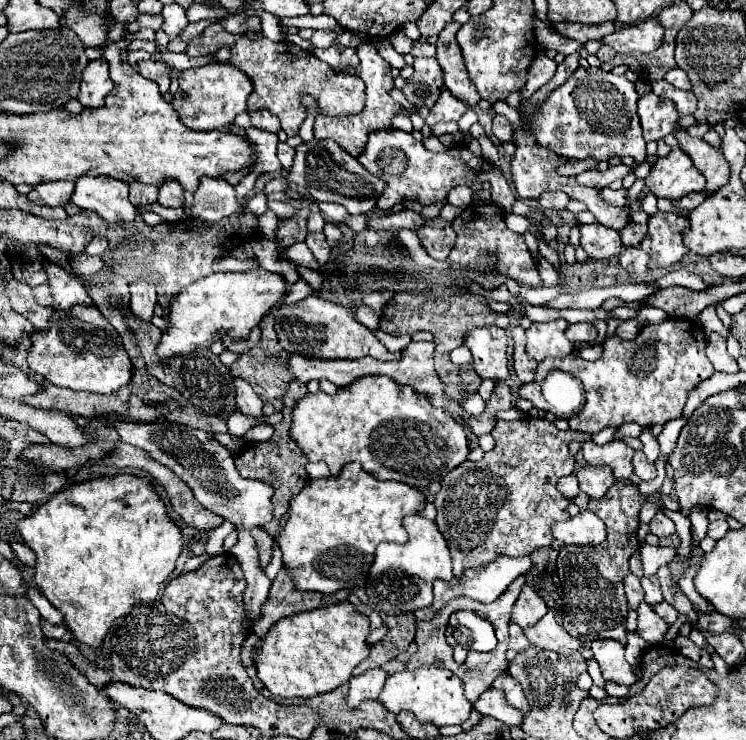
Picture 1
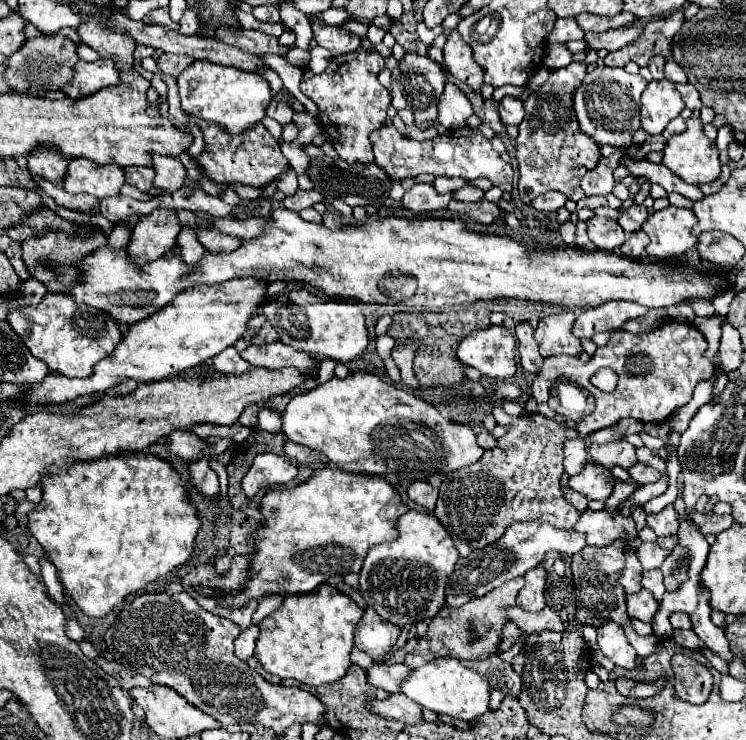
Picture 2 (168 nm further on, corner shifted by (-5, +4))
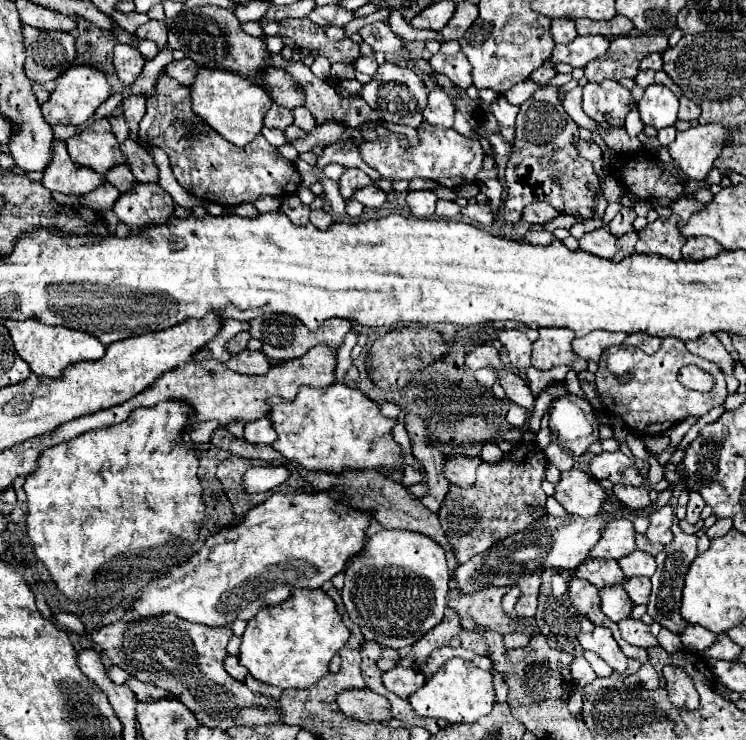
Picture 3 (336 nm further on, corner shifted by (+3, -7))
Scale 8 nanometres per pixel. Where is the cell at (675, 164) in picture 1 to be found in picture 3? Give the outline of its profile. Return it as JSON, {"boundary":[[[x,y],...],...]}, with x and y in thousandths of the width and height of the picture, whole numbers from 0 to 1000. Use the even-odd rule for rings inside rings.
{"boundary":[[[936,169],[909,177],[906,188],[895,196],[895,207],[922,242],[944,245],[957,226],[971,193],[973,174],[965,169]]]}

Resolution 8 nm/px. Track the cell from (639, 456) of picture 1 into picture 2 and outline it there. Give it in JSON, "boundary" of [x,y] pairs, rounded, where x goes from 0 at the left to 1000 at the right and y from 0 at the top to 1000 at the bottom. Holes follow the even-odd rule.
{"boundary":[[[850,627],[845,635],[842,635],[842,641],[847,643],[847,649],[853,651],[853,654],[871,654],[871,651],[882,651],[885,649],[885,638],[879,635],[879,632],[874,632],[874,630],[866,630],[866,627]]]}

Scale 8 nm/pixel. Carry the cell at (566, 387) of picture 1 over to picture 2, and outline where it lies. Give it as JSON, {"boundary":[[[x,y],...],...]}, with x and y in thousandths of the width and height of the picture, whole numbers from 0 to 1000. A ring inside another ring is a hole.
{"boundary":[[[748,514],[740,527],[737,527],[737,543],[740,554],[751,562],[756,562],[759,568],[775,570],[783,562],[794,559],[796,554],[796,538],[791,530],[786,530],[783,524],[777,524],[769,516],[761,514]]]}

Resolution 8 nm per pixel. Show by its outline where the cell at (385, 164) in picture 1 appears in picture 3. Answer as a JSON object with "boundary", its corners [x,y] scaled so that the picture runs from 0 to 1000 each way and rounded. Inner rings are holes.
{"boundary":[[[568,166],[560,174],[560,188],[563,193],[558,199],[539,201],[534,196],[531,182],[517,182],[517,185],[507,185],[504,191],[485,191],[480,196],[480,204],[488,220],[493,220],[515,242],[523,245],[539,245],[539,242],[552,245],[563,239],[563,242],[579,242],[592,253],[606,253],[606,255],[638,247],[638,236],[641,231],[646,231],[646,218],[649,218],[649,204],[641,191],[630,191],[617,180],[611,180],[609,174],[584,172],[574,166]]]}

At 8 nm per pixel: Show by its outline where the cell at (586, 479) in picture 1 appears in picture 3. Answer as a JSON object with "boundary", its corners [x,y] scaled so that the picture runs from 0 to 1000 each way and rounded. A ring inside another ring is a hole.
{"boundary":[[[764,634],[753,639],[751,653],[745,655],[743,674],[764,693],[775,699],[796,699],[804,693],[812,666],[788,636]]]}

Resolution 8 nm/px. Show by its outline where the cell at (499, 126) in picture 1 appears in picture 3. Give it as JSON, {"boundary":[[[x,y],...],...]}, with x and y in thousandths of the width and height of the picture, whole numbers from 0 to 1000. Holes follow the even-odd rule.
{"boundary":[[[670,128],[660,142],[657,142],[662,158],[668,161],[670,169],[678,169],[678,172],[689,172],[689,164],[692,164],[692,155],[694,155],[694,145],[684,142],[676,128]]]}

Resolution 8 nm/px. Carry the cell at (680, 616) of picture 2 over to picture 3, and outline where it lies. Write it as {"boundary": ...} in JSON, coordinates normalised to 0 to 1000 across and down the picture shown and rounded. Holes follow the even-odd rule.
{"boundary":[[[922,842],[922,845],[917,847],[917,853],[912,855],[912,866],[914,866],[917,877],[941,885],[944,877],[952,874],[952,872],[960,866],[960,855],[944,850],[944,847],[938,847],[938,845]]]}

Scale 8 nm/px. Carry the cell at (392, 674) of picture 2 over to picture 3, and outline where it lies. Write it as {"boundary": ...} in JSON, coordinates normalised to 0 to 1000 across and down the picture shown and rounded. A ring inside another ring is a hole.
{"boundary":[[[528,901],[512,912],[515,928],[536,942],[547,942],[552,934],[563,931],[568,926],[568,920],[571,920],[571,915],[563,907],[542,904],[542,901]]]}

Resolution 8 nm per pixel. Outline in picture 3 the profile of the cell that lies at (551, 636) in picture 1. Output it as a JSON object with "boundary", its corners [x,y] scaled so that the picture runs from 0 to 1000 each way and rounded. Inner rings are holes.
{"boundary":[[[654,793],[649,799],[633,804],[617,804],[614,799],[603,799],[601,818],[614,826],[619,847],[627,853],[641,853],[641,847],[665,853],[665,855],[705,855],[710,861],[721,858],[718,836],[689,836],[678,831],[670,820],[670,809],[681,799],[681,793]]]}

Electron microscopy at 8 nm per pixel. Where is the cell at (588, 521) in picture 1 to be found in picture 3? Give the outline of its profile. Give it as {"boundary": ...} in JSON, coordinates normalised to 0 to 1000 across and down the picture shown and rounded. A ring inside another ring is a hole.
{"boundary":[[[842,701],[818,704],[810,712],[802,734],[794,739],[791,753],[794,755],[831,755],[845,750],[853,742],[850,720],[853,718],[847,712],[847,704]]]}

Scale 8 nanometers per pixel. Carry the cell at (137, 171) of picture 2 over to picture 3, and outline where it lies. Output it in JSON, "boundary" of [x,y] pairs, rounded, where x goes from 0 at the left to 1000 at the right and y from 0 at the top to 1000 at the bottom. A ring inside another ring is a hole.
{"boundary":[[[161,223],[161,226],[150,226],[150,231],[142,234],[142,242],[161,258],[161,261],[169,261],[180,253],[182,247],[182,239],[177,236],[174,226],[172,223]]]}

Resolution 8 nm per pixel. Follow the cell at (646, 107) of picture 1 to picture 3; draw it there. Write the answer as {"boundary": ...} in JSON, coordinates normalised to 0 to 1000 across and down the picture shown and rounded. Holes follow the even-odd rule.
{"boundary":[[[871,115],[855,139],[858,161],[877,174],[898,172],[906,166],[909,131],[890,115]]]}

